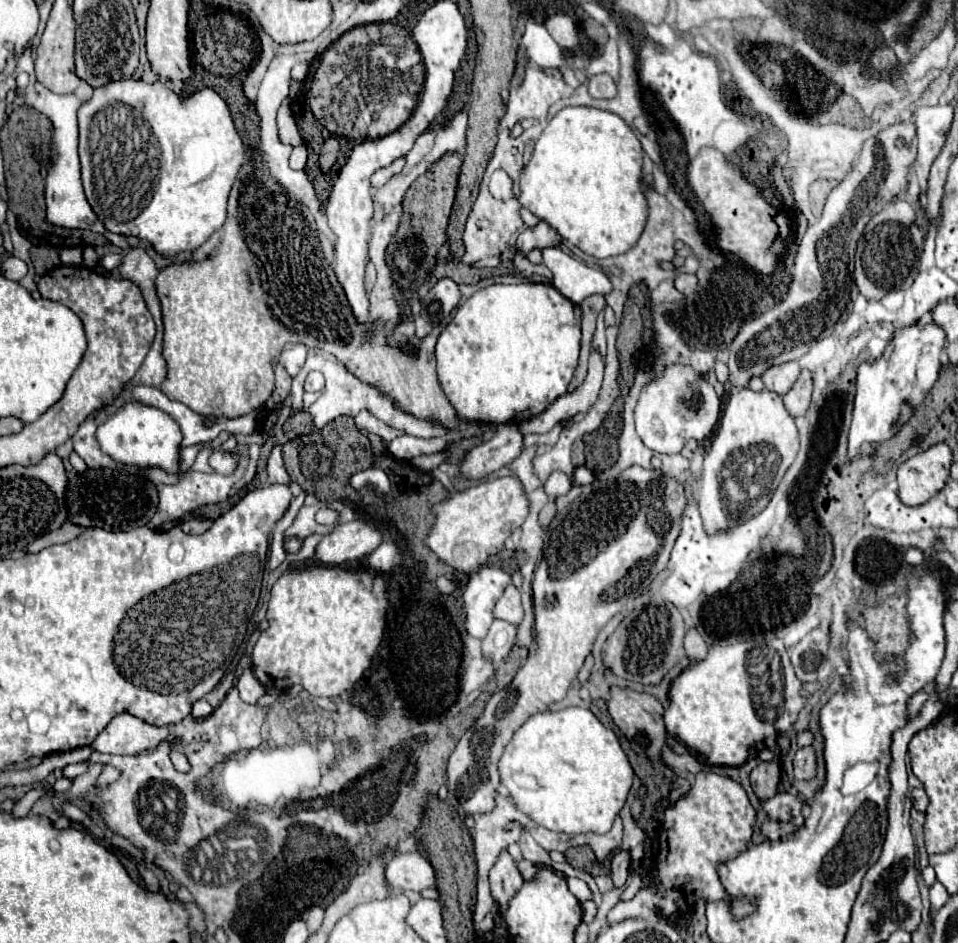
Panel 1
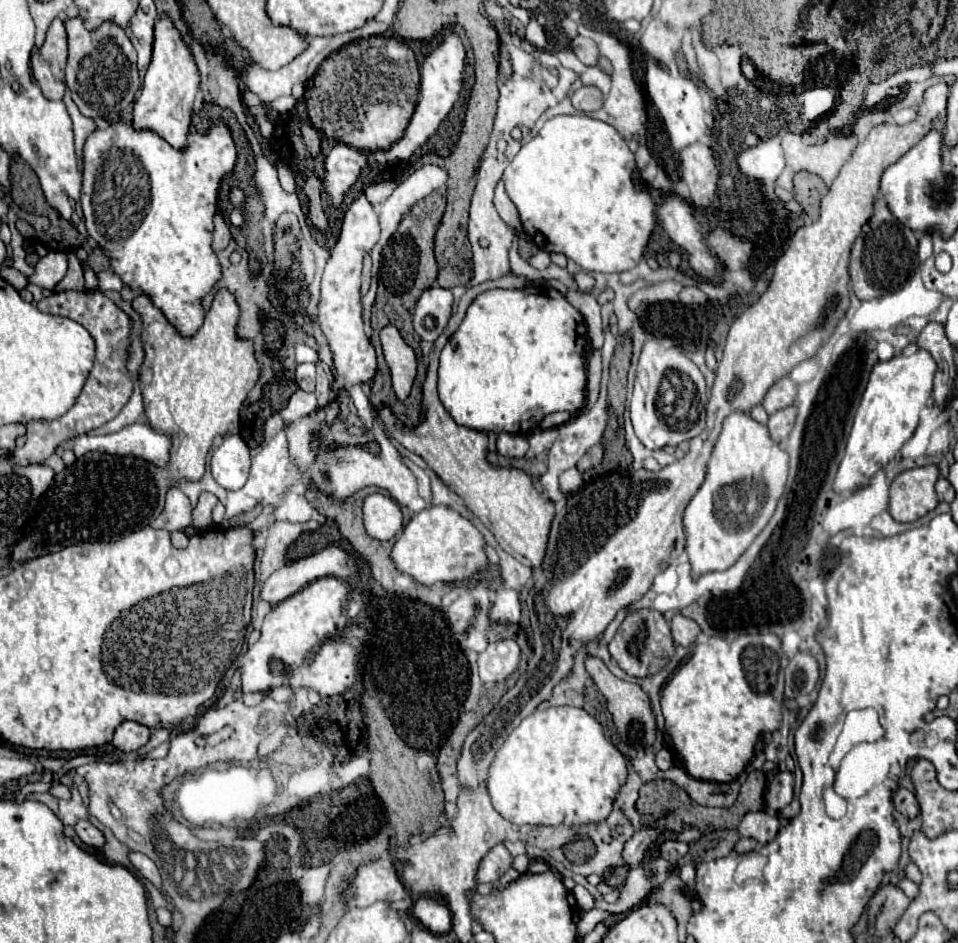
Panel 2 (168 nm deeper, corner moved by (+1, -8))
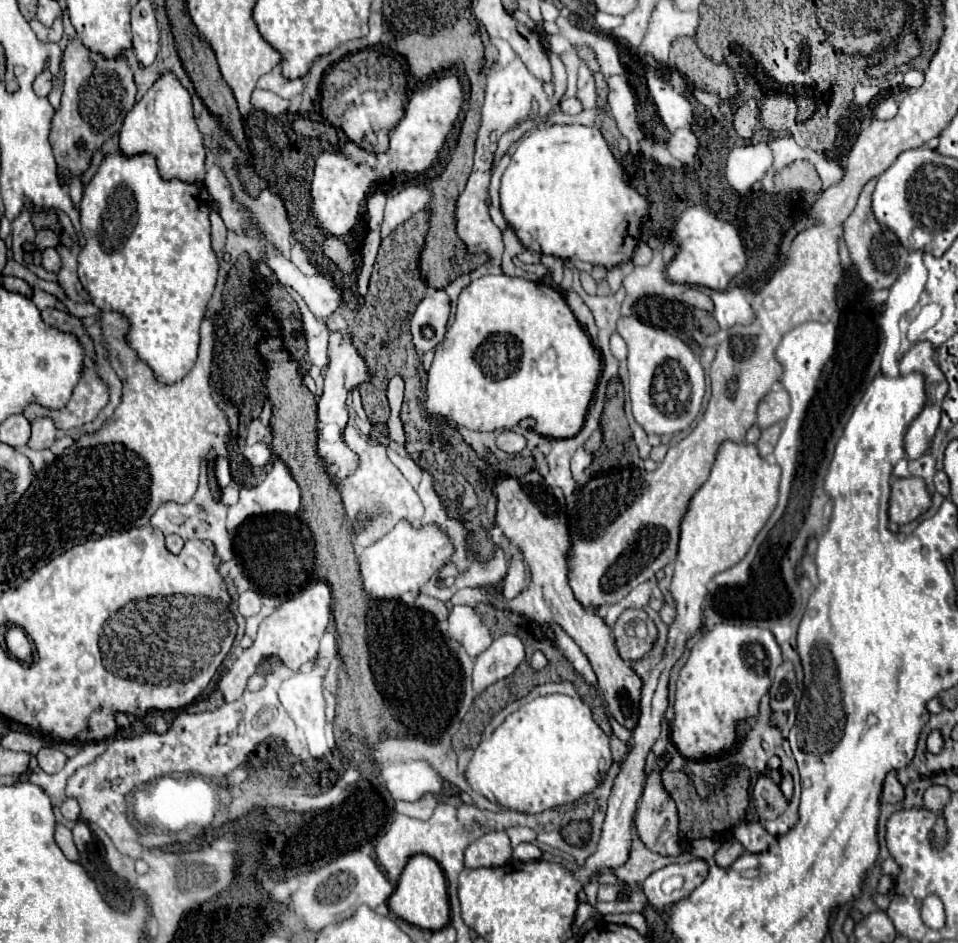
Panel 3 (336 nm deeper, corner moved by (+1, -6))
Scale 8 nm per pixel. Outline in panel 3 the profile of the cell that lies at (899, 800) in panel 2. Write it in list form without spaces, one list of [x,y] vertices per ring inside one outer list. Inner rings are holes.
[[[890,772],[886,776],[884,790],[882,790],[882,800],[888,802],[888,804],[896,804],[896,802],[904,800],[904,786],[898,782],[898,778],[896,778],[894,772]]]

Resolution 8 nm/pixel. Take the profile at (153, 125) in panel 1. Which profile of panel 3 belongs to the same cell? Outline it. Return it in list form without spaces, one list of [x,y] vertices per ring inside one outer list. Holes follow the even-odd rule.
[[[112,152],[106,154],[102,164],[98,166],[96,174],[92,176],[90,184],[84,188],[84,196],[80,202],[80,224],[82,224],[82,234],[86,238],[86,246],[82,248],[80,256],[78,256],[78,276],[80,282],[84,284],[84,288],[90,294],[90,302],[94,302],[94,306],[98,306],[100,310],[116,310],[122,312],[132,328],[128,334],[128,344],[138,352],[138,356],[154,370],[156,378],[160,382],[166,384],[174,384],[176,380],[184,378],[192,366],[194,360],[198,356],[198,344],[200,344],[200,322],[204,320],[206,314],[206,306],[212,298],[212,292],[216,288],[216,278],[218,278],[218,256],[212,250],[210,244],[210,210],[212,210],[212,196],[208,194],[204,184],[198,182],[184,182],[184,180],[164,180],[158,172],[158,162],[154,160],[154,156],[150,156],[150,152],[138,154],[138,156],[122,156],[122,152]]]

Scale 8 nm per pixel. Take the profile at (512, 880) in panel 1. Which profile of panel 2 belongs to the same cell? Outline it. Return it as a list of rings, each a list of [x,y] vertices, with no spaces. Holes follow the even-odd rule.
[[[496,844],[494,848],[488,850],[488,854],[480,860],[478,870],[476,870],[476,882],[486,882],[494,884],[498,878],[512,866],[512,856],[506,850],[504,844]]]

